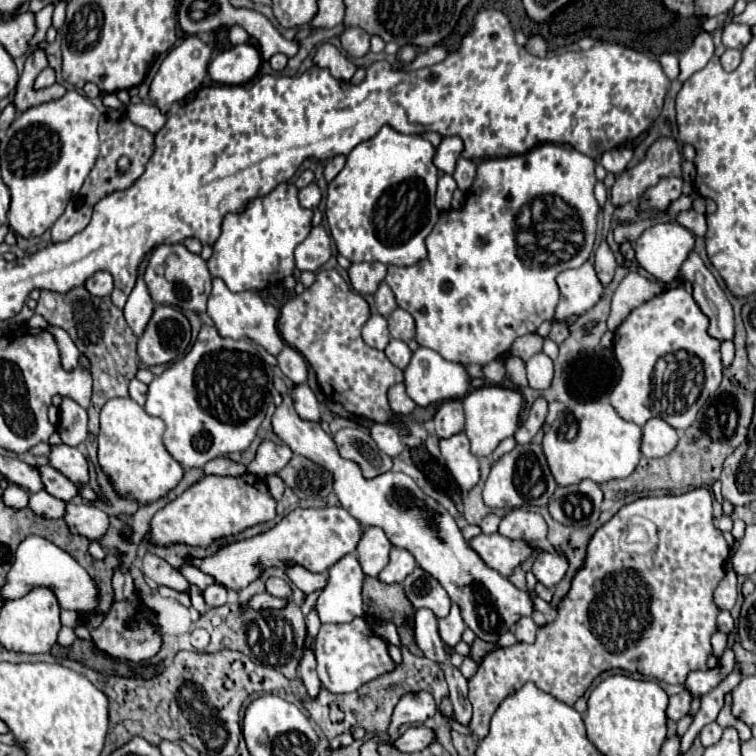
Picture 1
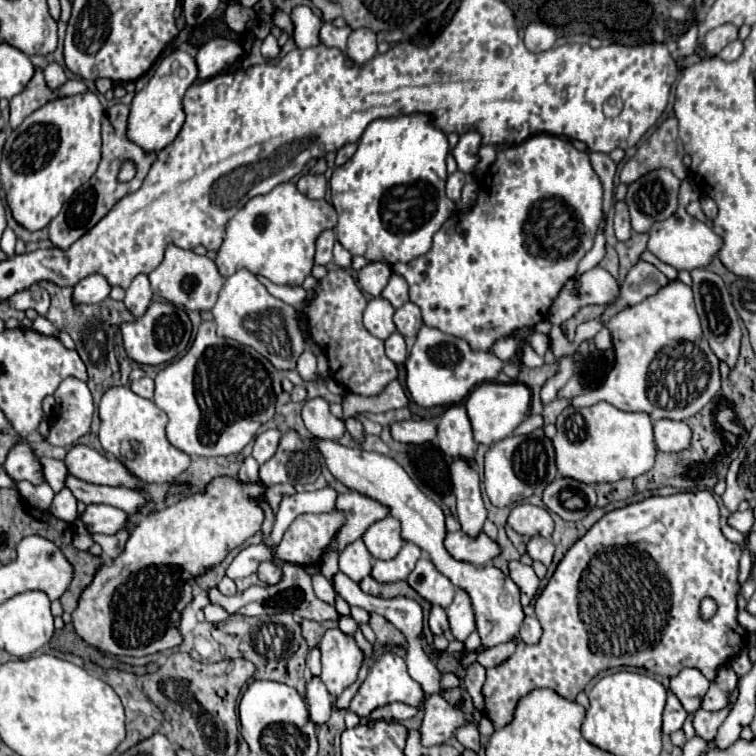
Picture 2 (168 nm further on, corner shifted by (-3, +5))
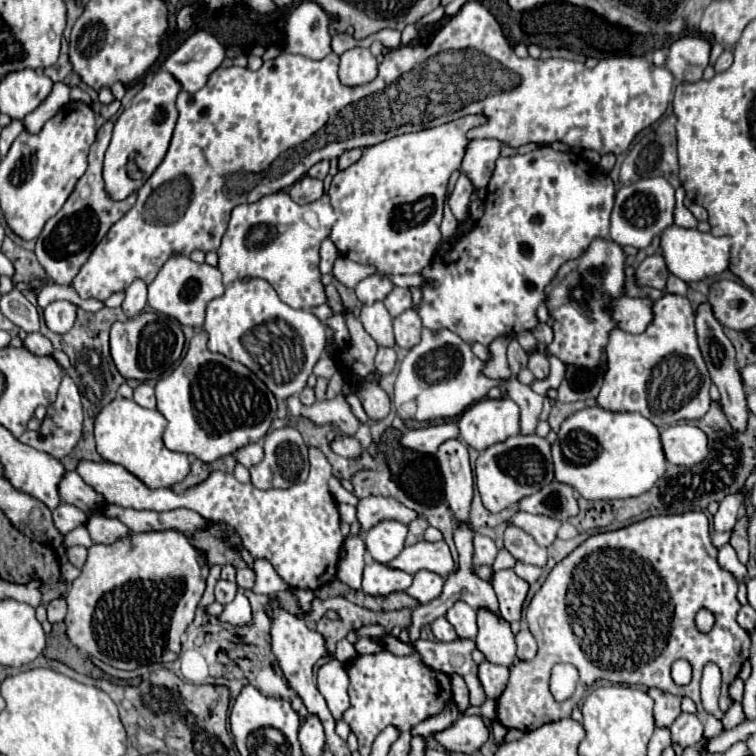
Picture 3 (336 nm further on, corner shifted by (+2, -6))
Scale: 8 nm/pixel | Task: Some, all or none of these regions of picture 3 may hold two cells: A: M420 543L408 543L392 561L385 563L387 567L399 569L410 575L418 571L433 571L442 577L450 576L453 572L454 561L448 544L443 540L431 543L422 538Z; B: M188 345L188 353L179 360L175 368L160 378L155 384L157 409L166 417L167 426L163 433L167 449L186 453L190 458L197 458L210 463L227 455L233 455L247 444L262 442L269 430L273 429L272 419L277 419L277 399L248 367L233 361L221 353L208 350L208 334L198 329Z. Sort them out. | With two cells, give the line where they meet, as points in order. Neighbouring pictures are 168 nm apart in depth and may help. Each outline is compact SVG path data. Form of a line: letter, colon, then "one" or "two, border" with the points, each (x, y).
A: one
B: one

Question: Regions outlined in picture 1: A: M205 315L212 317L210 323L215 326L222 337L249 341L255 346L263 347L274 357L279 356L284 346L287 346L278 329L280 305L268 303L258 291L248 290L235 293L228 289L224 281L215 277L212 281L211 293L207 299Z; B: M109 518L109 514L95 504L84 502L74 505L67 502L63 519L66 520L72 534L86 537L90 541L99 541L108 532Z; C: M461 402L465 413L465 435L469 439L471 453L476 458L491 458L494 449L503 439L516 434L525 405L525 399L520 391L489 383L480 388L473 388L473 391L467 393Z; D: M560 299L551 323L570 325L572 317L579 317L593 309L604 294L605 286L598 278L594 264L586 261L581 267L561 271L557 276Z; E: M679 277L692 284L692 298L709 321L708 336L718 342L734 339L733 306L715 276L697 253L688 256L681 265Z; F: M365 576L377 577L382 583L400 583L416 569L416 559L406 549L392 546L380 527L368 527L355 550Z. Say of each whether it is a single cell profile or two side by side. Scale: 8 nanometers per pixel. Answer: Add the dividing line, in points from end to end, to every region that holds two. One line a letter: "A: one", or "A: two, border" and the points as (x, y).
A: one
B: one
C: one
D: one
E: one
F: two, border (392, 546), (389, 550), (388, 562), (379, 571), (377, 576)

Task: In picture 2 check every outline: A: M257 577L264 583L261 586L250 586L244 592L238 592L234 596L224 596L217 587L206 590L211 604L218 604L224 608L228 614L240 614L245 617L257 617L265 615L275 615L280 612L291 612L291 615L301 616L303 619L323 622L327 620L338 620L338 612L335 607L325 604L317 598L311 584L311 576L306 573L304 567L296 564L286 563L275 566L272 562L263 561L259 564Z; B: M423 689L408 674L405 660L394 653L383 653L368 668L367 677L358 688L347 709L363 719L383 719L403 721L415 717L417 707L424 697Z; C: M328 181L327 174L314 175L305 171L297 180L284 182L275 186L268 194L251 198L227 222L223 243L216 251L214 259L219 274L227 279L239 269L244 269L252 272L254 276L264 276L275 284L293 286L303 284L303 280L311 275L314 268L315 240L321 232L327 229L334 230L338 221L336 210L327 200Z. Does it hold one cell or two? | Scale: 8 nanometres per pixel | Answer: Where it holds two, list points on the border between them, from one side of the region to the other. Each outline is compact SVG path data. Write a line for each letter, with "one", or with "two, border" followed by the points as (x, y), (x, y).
A: two, border (281, 566), (282, 577), (280, 580), (277, 583), (264, 585)
B: two, border (416, 708), (404, 702), (390, 702), (374, 708), (367, 715), (367, 718)
C: two, border (295, 180), (296, 187), (308, 197), (313, 199), (326, 198)

